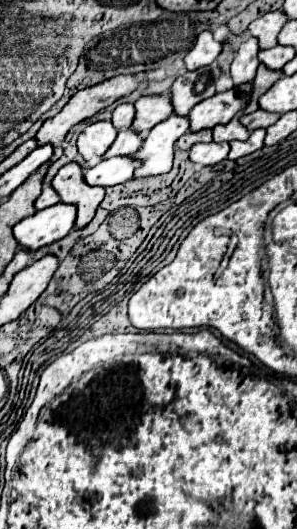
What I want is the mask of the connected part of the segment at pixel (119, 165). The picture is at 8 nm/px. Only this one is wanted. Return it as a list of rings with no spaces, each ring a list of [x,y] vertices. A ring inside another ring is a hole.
[[[119,155],[119,157],[111,157],[111,159],[103,159],[101,163],[97,163],[95,167],[85,171],[85,177],[89,181],[89,185],[101,185],[101,187],[111,187],[117,183],[125,183],[129,179],[133,179],[135,169],[141,165],[143,161],[139,161],[135,155]]]

